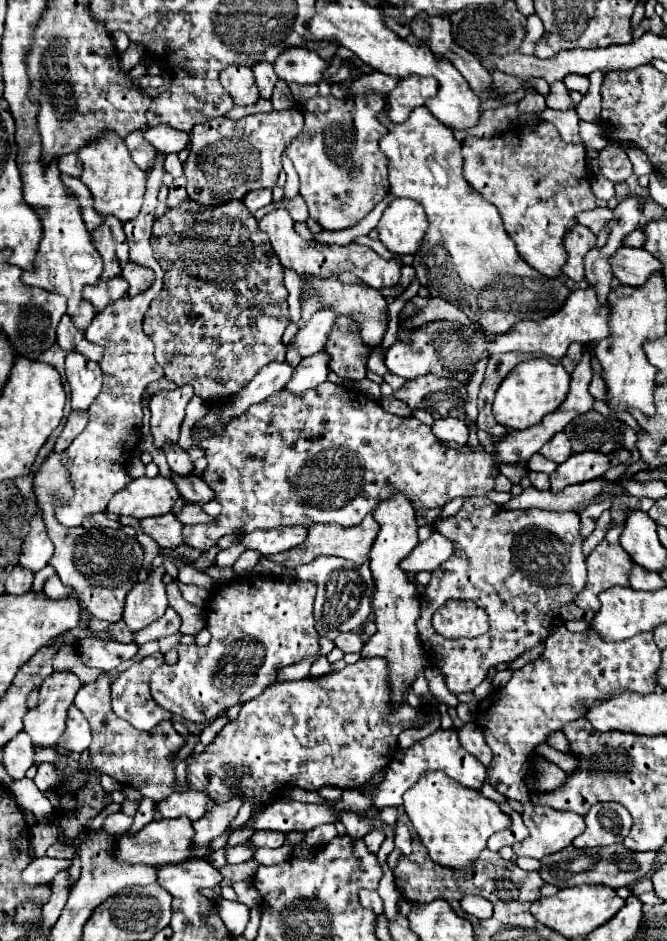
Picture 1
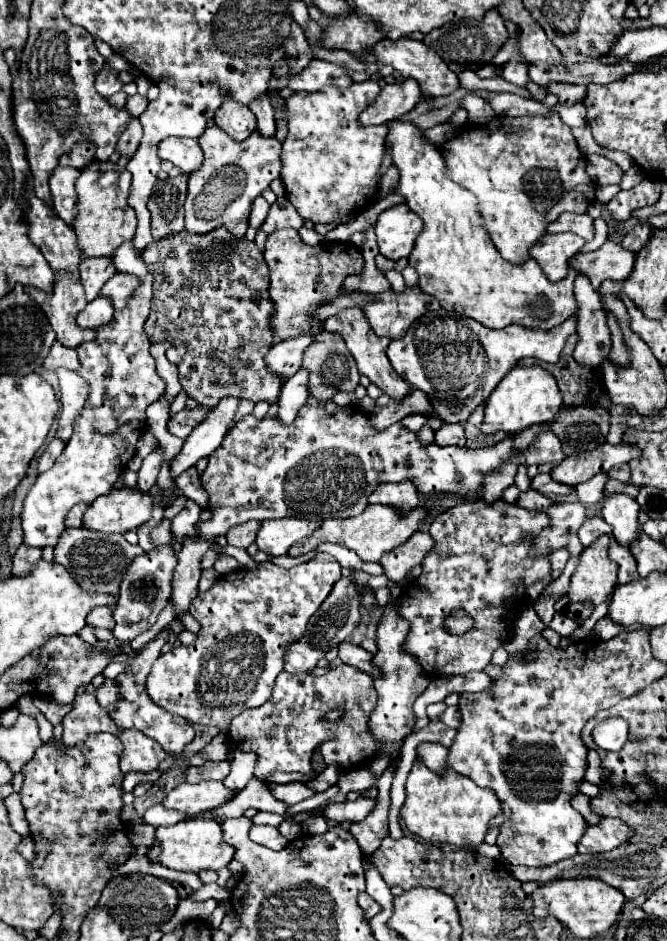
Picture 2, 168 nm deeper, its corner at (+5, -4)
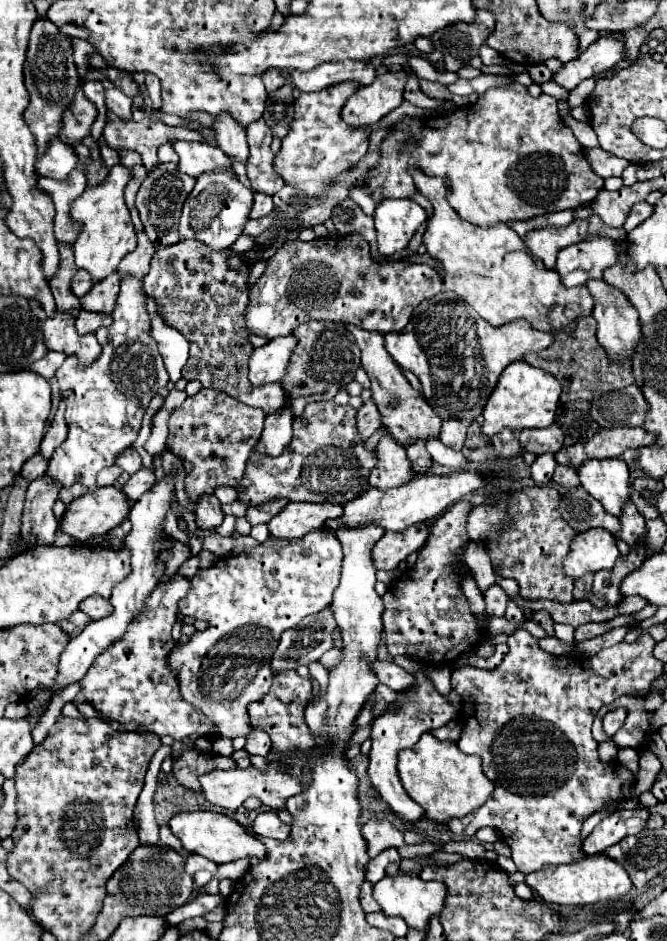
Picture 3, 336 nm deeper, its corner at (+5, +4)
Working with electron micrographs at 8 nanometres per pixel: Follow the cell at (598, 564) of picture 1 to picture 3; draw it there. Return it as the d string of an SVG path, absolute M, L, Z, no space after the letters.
M592 528L572 540L572 550L564 562L564 572L572 580L578 580L584 574L610 570L618 556L620 552L614 536L602 528Z

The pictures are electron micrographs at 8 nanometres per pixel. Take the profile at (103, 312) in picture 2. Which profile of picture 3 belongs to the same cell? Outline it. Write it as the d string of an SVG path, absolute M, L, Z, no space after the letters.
M80 310L76 318L76 330L78 334L88 334L98 330L100 326L110 326L112 316L110 314L90 314L90 310Z

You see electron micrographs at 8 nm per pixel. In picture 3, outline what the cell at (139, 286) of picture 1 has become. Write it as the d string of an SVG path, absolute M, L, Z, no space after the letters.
M110 274L102 282L96 282L92 290L82 298L82 306L90 312L112 312L116 306L116 298L120 292L120 278L118 274Z

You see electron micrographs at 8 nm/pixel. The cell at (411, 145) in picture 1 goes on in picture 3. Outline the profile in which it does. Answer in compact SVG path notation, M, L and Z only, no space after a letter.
M410 166L410 176L414 178L416 190L432 204L432 214L428 216L422 244L444 272L444 292L456 292L492 326L502 326L524 318L536 330L558 334L572 330L572 322L578 316L592 314L592 296L586 286L562 286L558 272L548 270L538 258L526 252L526 244L510 226L498 224L496 228L478 228L460 218L448 204L448 186L442 178L430 178L414 166Z

